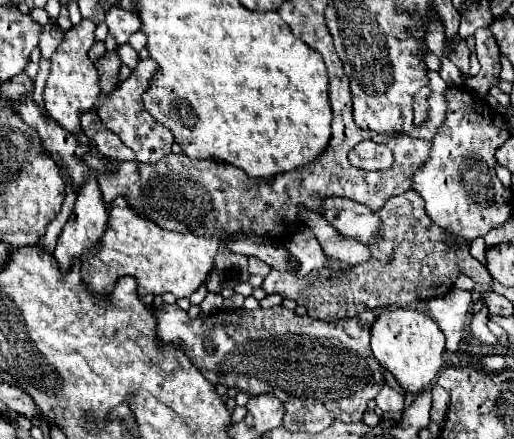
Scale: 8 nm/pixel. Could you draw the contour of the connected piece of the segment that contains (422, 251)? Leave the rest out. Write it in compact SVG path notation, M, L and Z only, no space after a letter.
M413 189L389 199L379 215L385 237L381 237L377 245L369 245L371 259L367 263L351 267L349 273L319 269L303 279L297 279L297 273L271 271L261 287L267 293L279 293L303 305L313 319L335 321L355 317L363 309L405 309L419 301L443 297L453 289L459 273L477 283L491 283L485 275L485 267L469 255L469 243L445 237L445 233L429 221L425 203Z

